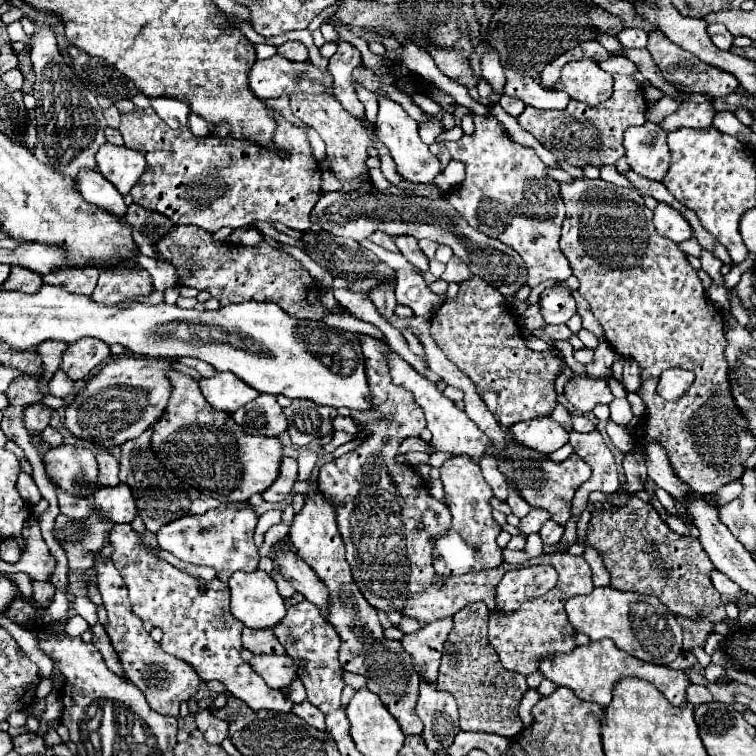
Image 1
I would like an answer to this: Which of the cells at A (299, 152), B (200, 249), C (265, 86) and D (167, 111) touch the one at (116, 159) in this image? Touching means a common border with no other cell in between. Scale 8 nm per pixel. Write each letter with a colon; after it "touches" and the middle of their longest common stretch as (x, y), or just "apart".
A: touches (145, 162)
B: apart
C: apart
D: apart

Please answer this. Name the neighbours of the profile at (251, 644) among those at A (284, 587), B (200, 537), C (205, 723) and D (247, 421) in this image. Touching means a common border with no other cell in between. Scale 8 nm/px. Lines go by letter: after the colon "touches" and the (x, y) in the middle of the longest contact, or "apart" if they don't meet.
A: apart
B: apart
C: apart
D: apart

